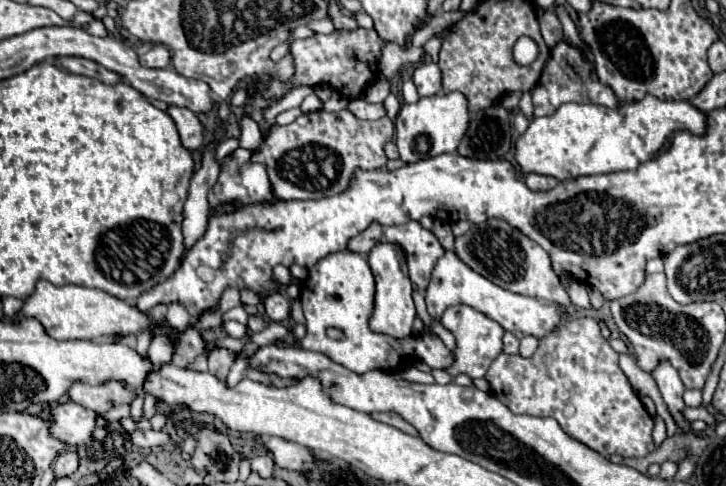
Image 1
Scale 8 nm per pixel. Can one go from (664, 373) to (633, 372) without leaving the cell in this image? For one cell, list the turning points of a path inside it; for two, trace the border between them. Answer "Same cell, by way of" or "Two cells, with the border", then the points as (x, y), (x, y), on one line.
Two cells, with the border (651, 373), (651, 376), (655, 379), (656, 385), (659, 387), (663, 400), (667, 403), (669, 410), (673, 413), (675, 422), (678, 424), (678, 427)

